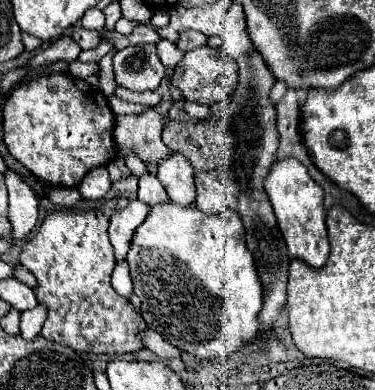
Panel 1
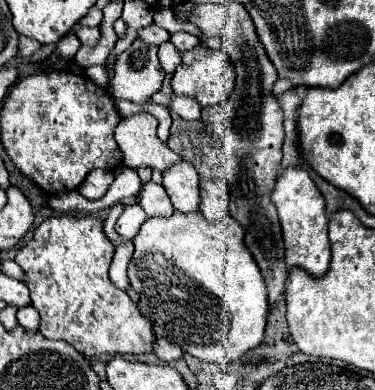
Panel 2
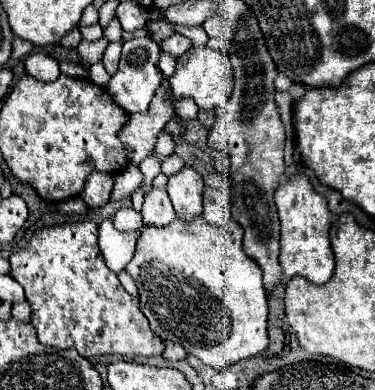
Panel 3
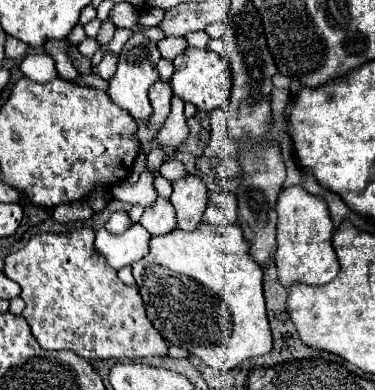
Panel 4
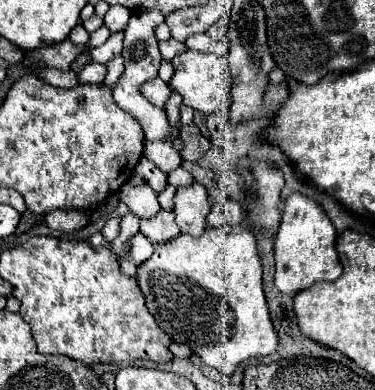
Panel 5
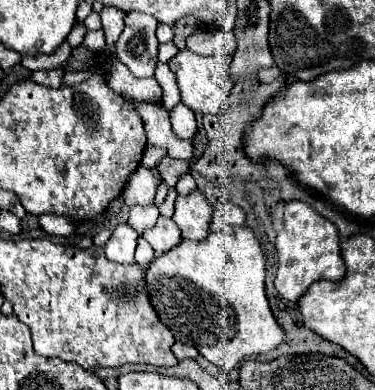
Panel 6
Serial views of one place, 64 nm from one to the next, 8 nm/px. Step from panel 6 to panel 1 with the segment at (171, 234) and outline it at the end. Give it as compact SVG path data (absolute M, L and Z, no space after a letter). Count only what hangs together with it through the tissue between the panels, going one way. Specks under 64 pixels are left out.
M146 174L146 176L140 178L138 198L140 198L142 202L146 202L148 208L154 208L156 204L164 204L164 202L168 202L168 194L166 194L164 186L162 186L160 180L154 178L152 174Z

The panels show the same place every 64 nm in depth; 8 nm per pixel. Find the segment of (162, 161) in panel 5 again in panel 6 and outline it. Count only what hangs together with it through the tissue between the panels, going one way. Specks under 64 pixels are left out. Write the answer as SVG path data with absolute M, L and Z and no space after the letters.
M168 156L164 160L160 160L158 168L162 170L162 178L168 188L174 188L178 178L188 172L188 164L184 164L184 160L168 160Z

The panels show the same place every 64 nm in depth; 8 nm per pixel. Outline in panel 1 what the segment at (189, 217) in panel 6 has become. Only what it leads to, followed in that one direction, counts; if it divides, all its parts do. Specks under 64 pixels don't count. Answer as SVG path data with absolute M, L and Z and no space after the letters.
M172 154L164 162L158 164L158 178L166 188L172 202L180 206L190 206L196 200L196 186L194 186L194 168L192 164L180 156Z

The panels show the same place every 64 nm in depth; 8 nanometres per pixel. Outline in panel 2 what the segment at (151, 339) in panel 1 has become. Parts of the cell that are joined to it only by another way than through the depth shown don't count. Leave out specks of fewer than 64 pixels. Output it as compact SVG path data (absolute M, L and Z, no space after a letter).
M158 338L158 342L156 342L156 346L154 346L154 352L156 352L156 356L158 356L160 360L164 360L164 362L180 360L180 358L182 358L182 354L184 354L180 346L170 344L168 340L160 340L160 338Z

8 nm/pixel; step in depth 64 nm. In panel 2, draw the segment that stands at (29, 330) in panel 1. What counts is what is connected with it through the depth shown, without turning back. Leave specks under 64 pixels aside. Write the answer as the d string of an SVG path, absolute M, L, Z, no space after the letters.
M32 306L18 308L16 318L18 318L18 324L20 324L20 326L24 326L26 330L38 330L38 324L40 324L40 314L36 312L36 308L32 308Z

